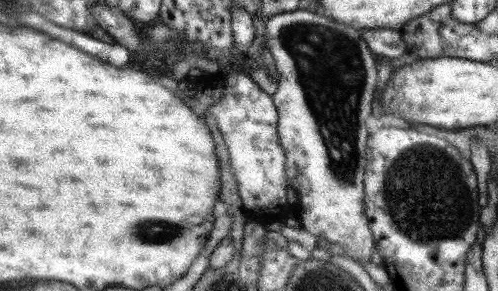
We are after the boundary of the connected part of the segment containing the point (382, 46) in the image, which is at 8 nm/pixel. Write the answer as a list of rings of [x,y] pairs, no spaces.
[[[398,28],[362,29],[362,35],[368,49],[379,59],[400,58],[406,54],[407,47]]]

